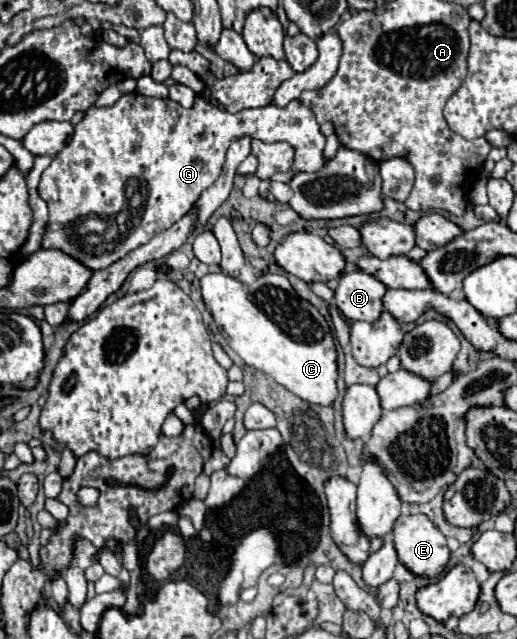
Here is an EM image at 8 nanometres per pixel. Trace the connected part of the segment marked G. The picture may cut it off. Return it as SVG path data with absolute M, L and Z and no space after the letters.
M132 91L122 95L112 107L86 109L82 121L74 129L74 137L52 159L38 185L38 193L50 209L50 221L42 247L62 249L92 271L106 269L186 215L198 201L198 195L202 195L202 191L218 179L230 143L242 135L250 135L264 143L290 143L294 147L294 171L310 173L320 171L324 165L322 151L326 137L320 133L320 125L310 107L300 101L290 101L286 107L268 105L262 109L228 113L224 107L200 97L192 109L184 109L180 103L170 99L144 97Z

